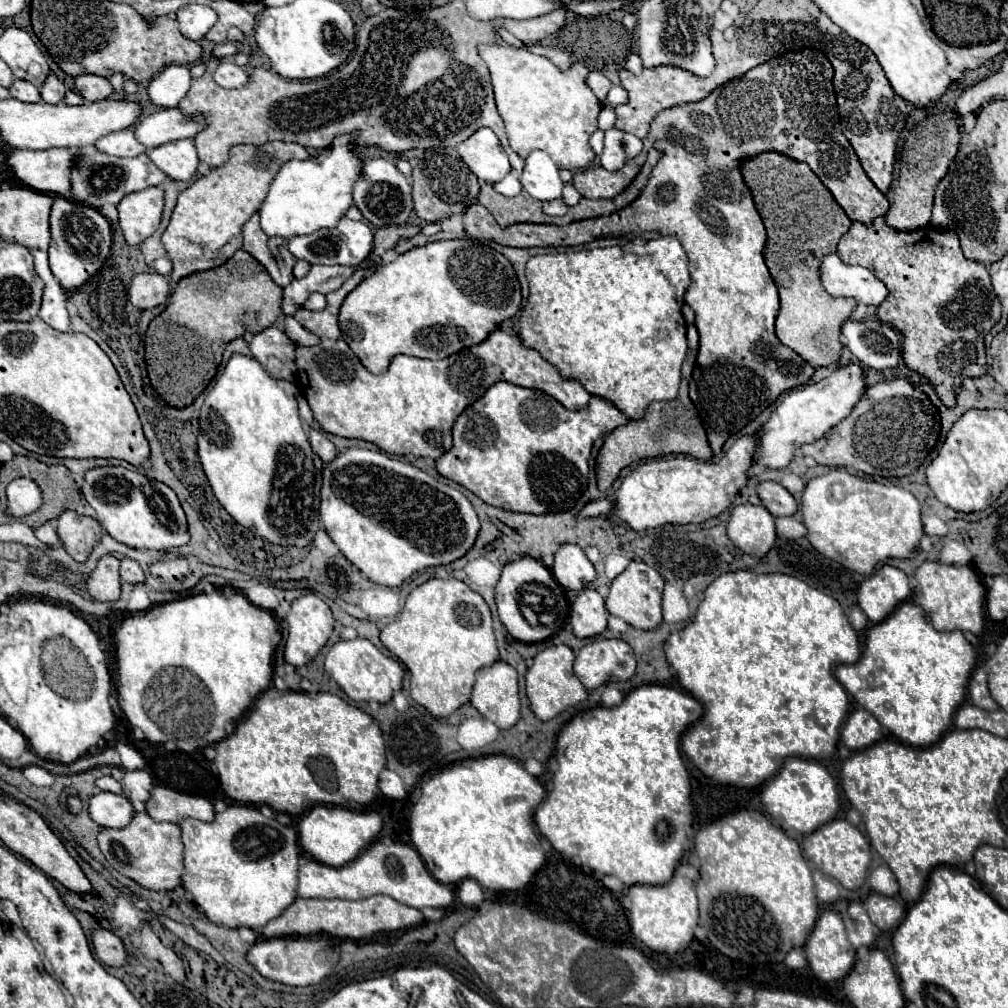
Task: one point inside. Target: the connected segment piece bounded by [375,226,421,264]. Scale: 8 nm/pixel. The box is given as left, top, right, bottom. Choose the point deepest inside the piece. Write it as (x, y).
(386, 238)

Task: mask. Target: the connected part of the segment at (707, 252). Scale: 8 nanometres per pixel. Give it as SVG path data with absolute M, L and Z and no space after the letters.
M815 48L785 52L765 64L755 66L743 76L725 82L701 102L681 104L659 112L651 122L649 136L645 138L645 148L641 150L639 156L629 160L617 172L609 172L601 166L585 168L573 176L573 186L585 198L613 198L631 184L631 180L637 176L651 148L657 148L661 152L661 158L649 174L647 186L643 188L643 196L639 196L633 204L629 204L629 208L621 208L601 218L571 222L567 226L513 224L509 228L501 228L485 206L471 204L463 214L463 224L465 224L465 232L471 238L493 241L513 248L581 246L601 236L625 236L630 239L642 237L649 240L658 238L661 234L663 236L675 234L689 258L691 286L685 292L685 304L693 308L695 326L699 330L699 356L693 368L689 396L703 420L711 450L719 454L729 436L737 434L745 424L749 424L755 416L759 416L769 404L777 400L781 392L805 384L815 372L811 364L807 364L791 348L783 346L775 336L773 320L779 310L779 296L777 296L777 286L763 260L763 246L767 238L765 226L755 208L751 190L743 180L741 160L759 156L763 152L779 152L795 162L805 162L819 176L825 188L833 194L833 198L845 210L845 214L853 222L861 222L865 226L869 226L877 216L885 216L885 212L889 210L889 202L877 190L877 186L867 178L855 150L851 148L849 140L841 132L839 110L833 92L833 66L827 60L827 56Z

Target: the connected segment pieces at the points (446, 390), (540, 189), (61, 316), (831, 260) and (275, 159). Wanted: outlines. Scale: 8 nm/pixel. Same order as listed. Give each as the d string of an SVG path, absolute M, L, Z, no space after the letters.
M373 268L357 272L357 276L345 280L337 292L327 294L325 310L311 312L299 308L293 314L305 330L321 338L319 346L297 348L297 378L315 420L325 432L371 442L389 454L411 454L437 460L451 448L455 418L499 380L543 390L569 410L585 408L589 402L591 394L577 380L565 380L537 350L523 346L519 334L511 334L501 326L491 330L483 342L443 360L423 360L399 354L393 357L385 374L371 374L341 338L337 326L341 302L369 272L373 272Z
M533 150L525 158L525 168L519 180L523 188L537 200L545 202L561 198L563 182L559 178L557 164L543 150Z
M31 250L33 254L33 264L35 264L35 272L39 274L39 278L43 280L45 288L43 288L43 302L41 302L41 310L39 310L39 318L43 322L47 322L49 326L53 326L59 332L69 332L69 314L67 314L67 294L61 288L61 284L57 284L57 278L49 272L49 262L47 262L47 252L41 250Z
M829 252L821 266L819 278L829 296L851 296L867 306L879 306L887 298L887 288L875 274L863 266L845 265L837 252Z
M267 142L263 146L233 146L229 156L231 158L225 166L215 168L207 176L195 180L177 198L171 222L163 232L163 246L173 262L173 284L193 272L225 264L243 246L241 228L253 212L259 210L271 180L283 162L293 158L307 160L309 152L299 144Z

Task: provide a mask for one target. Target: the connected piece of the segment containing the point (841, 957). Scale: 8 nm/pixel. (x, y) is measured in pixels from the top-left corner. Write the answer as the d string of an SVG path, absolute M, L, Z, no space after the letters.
M823 910L805 944L805 956L813 974L825 982L841 980L855 964L855 950L847 940L845 924L833 910Z

